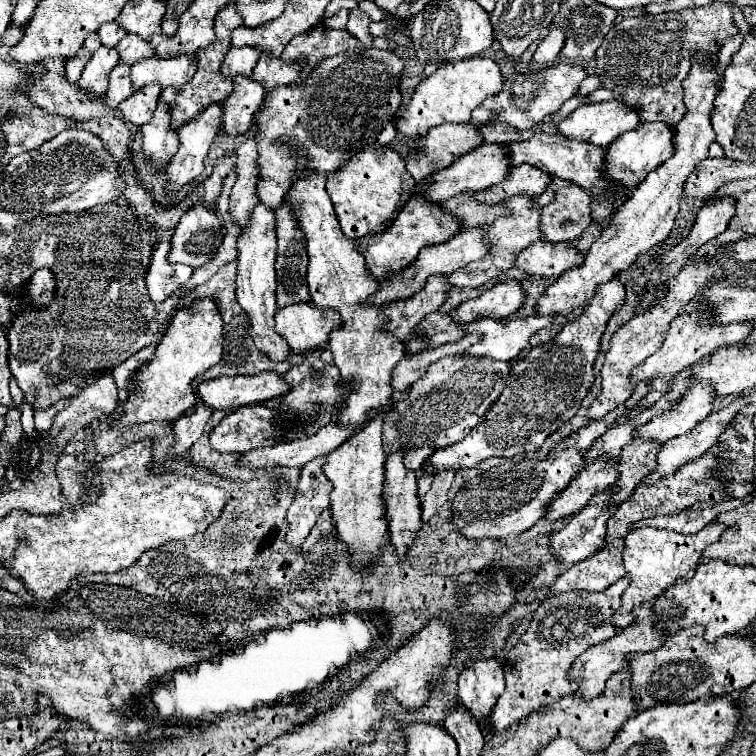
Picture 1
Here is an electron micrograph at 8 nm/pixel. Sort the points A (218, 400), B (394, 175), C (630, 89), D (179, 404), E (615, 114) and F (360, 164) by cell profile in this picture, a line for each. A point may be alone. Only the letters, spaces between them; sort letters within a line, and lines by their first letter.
A
B F
C
D
E

